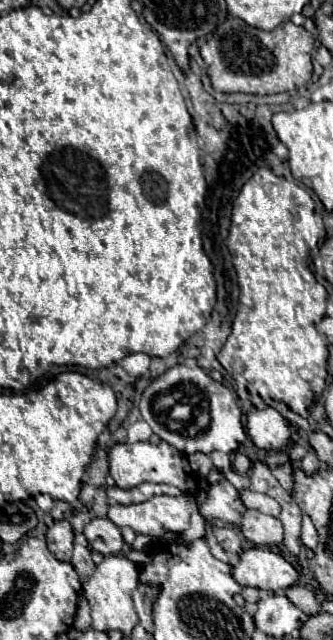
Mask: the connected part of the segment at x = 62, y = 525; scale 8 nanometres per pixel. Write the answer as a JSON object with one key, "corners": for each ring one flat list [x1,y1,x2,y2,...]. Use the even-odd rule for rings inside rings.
{"corners":[[56,521,48,533,48,549,58,557,60,561,70,561,72,559,72,549,74,549,74,531,68,521]]}

